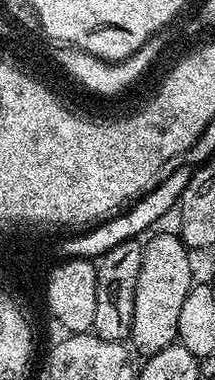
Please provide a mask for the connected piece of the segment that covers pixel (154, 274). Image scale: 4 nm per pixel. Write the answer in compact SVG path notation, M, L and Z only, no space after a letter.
M161 233L153 237L143 245L143 263L139 267L139 283L135 287L135 319L133 320L133 332L131 342L137 349L142 349L142 354L158 353L163 347L174 344L177 341L177 328L179 327L179 311L183 307L183 299L193 290L195 278L193 278L193 265L189 262L190 250L185 248L185 242L180 236L169 233Z

